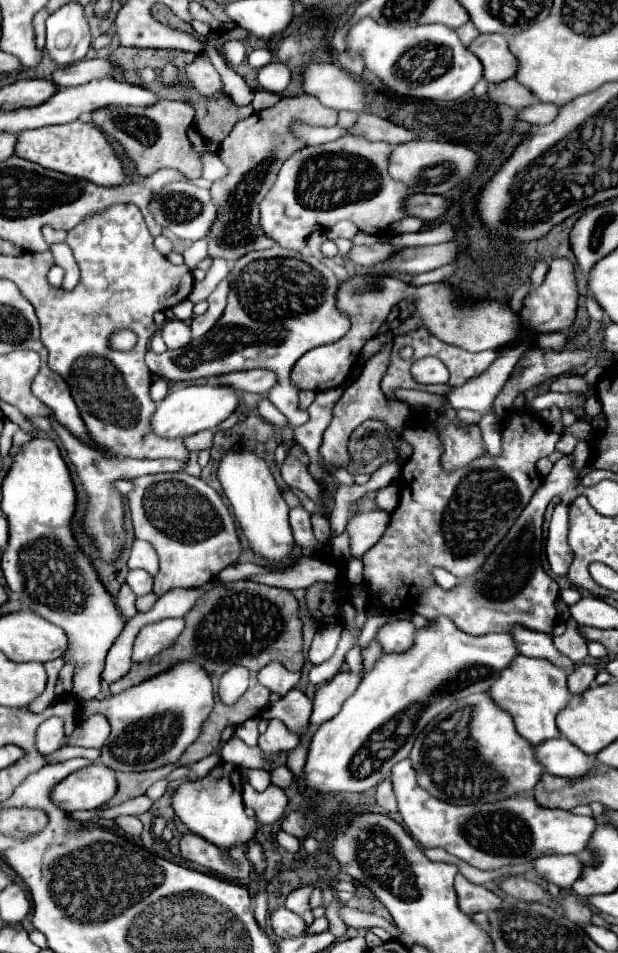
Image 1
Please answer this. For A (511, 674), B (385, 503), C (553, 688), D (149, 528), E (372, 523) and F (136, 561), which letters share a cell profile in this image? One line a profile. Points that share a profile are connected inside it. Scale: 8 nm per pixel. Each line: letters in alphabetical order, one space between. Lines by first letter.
A C
B
D
E
F

